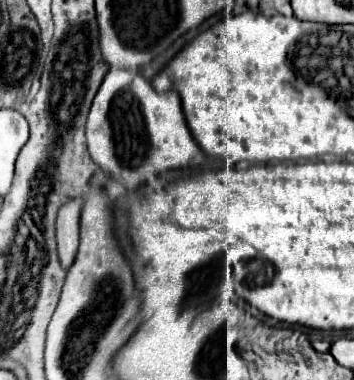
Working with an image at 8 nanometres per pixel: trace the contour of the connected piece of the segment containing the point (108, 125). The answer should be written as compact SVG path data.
M111 69L93 99L87 119L87 145L93 161L117 183L145 183L165 169L201 165L203 151L193 141L177 91L159 93L137 71Z

